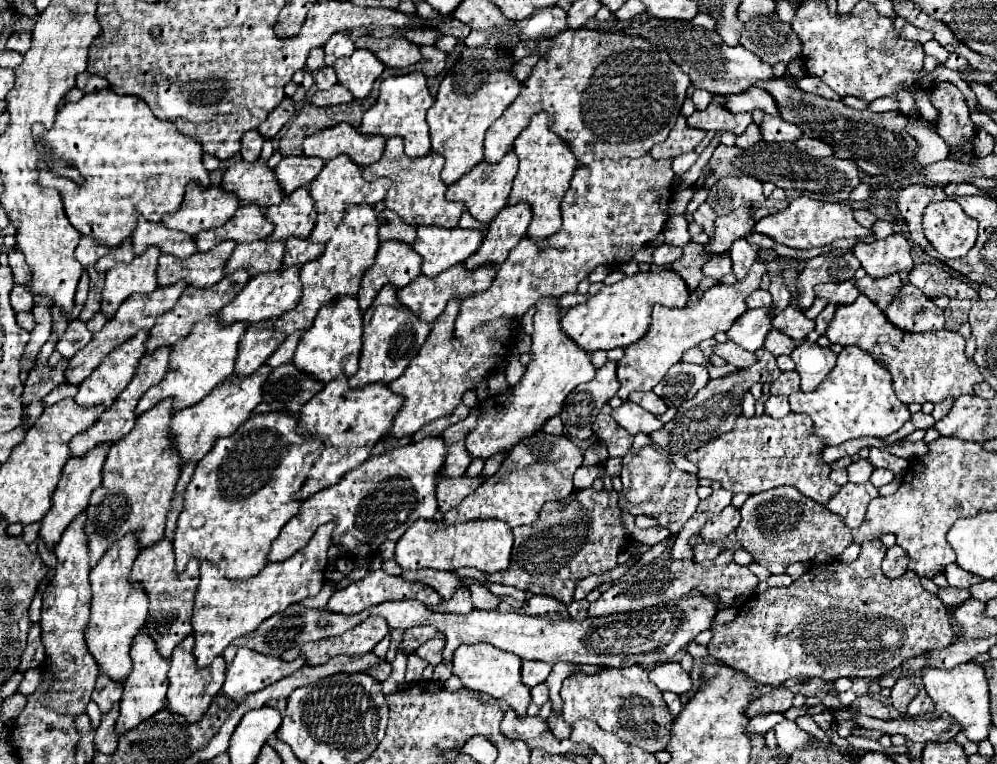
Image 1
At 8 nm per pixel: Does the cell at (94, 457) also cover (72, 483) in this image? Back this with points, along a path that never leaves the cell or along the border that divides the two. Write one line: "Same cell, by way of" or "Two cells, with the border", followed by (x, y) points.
Same cell, by way of (82, 469)

